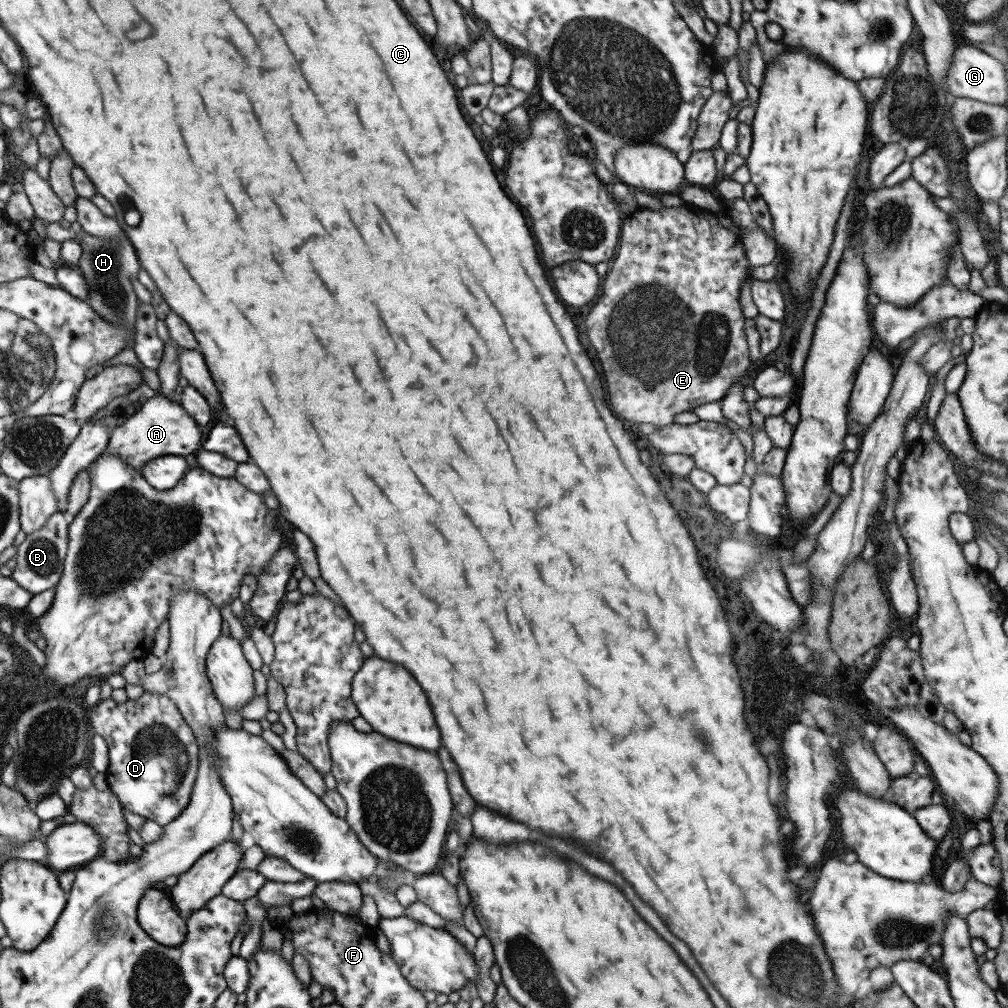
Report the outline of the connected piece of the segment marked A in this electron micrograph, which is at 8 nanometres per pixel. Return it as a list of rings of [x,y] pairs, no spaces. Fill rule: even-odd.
[[[155,394],[141,404],[139,410],[121,425],[111,430],[103,451],[115,453],[133,469],[141,470],[141,467],[151,459],[165,455],[184,457],[193,451],[197,452],[199,445],[201,445],[201,431],[195,419],[192,419],[177,401]]]

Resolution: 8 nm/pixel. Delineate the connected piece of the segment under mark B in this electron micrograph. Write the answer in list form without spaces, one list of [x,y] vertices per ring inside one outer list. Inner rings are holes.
[[[55,512],[47,518],[45,524],[37,531],[29,533],[17,546],[15,569],[10,578],[32,596],[40,594],[43,590],[54,588],[62,574],[62,565],[66,556],[67,526],[65,515]]]

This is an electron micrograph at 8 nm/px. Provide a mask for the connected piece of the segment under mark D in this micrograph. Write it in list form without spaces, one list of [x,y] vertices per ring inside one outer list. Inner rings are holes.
[[[144,691],[137,700],[114,702],[100,701],[93,707],[88,718],[94,734],[99,734],[108,748],[108,765],[104,772],[108,789],[115,794],[121,808],[138,814],[163,826],[187,806],[198,769],[198,746],[189,725],[182,719],[175,704],[163,694]]]

